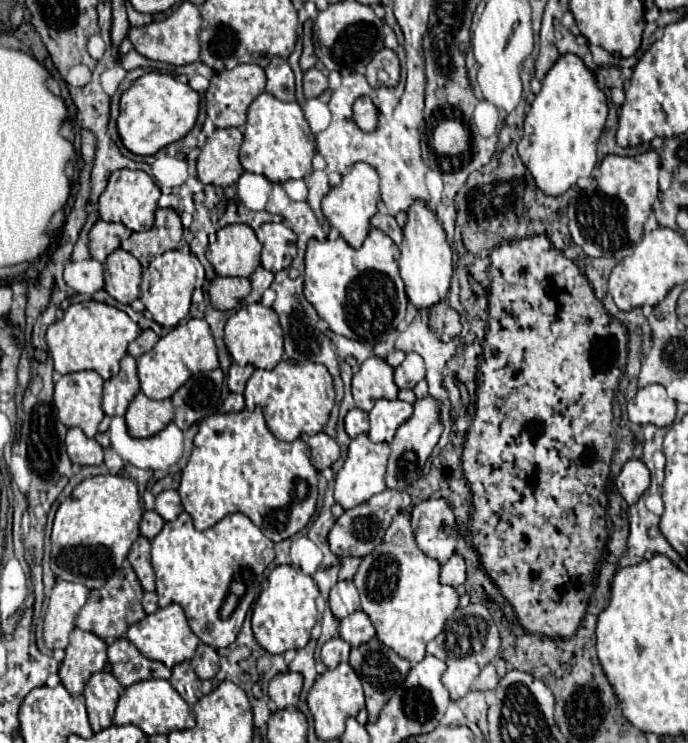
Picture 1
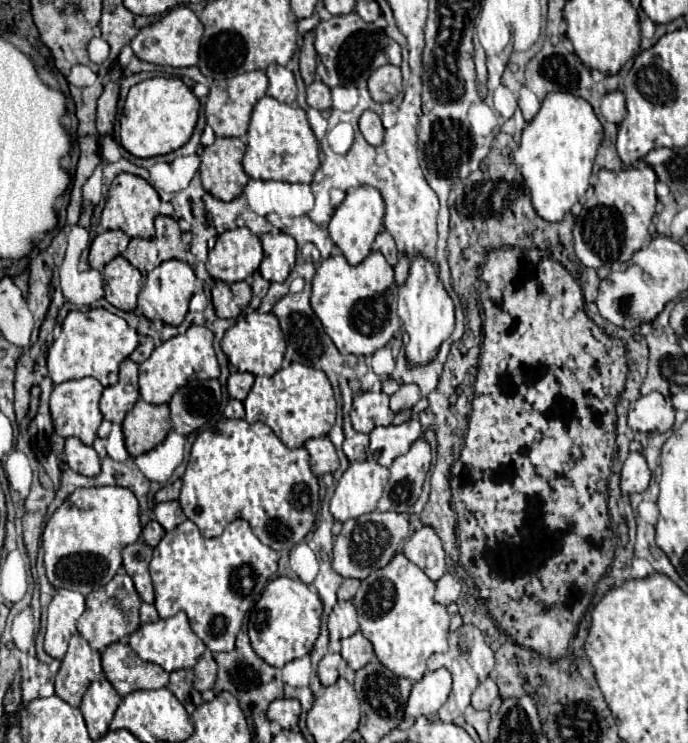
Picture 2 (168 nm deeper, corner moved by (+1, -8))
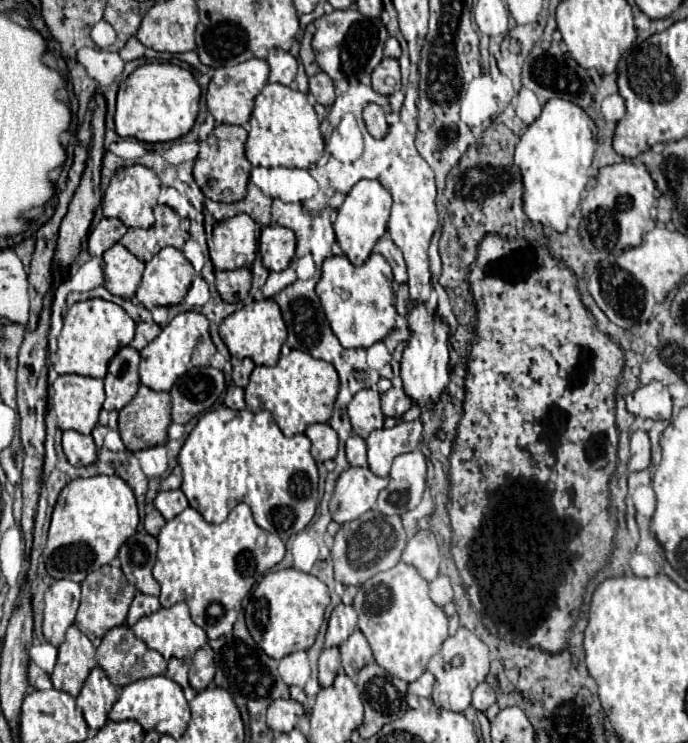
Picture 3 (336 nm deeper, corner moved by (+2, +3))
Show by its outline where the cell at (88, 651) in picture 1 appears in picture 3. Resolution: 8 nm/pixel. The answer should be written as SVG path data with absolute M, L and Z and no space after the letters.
M70 625L64 643L58 647L58 661L52 671L54 687L76 697L88 673L98 665L94 653L96 647L90 639L76 625Z

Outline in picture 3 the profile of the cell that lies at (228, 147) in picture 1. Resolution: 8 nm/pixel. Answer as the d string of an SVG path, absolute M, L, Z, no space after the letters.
M216 125L206 141L200 141L200 153L194 161L194 179L202 193L212 201L234 203L246 197L246 185L250 179L250 161L244 155L246 129L238 125Z

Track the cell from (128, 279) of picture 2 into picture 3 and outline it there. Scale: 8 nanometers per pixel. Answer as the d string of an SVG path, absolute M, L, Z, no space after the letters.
M116 243L104 253L104 287L112 295L132 299L142 273L144 263L138 261L124 245Z

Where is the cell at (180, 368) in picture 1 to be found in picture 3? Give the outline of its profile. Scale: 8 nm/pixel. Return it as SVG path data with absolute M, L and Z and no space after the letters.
M186 311L178 313L164 329L162 333L150 341L140 351L140 381L154 389L154 391L170 391L178 377L182 377L192 367L204 367L210 365L210 357L216 353L216 347L208 333L208 319L202 313Z

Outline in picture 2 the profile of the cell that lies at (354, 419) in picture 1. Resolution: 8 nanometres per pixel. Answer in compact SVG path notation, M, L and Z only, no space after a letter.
M353 434L351 438L347 438L343 442L343 452L349 458L349 462L357 462L357 460L365 460L367 458L367 450L369 450L369 436L367 434Z

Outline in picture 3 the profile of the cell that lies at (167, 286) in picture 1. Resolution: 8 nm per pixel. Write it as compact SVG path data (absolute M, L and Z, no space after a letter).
M164 247L146 263L146 271L133 302L142 303L146 309L176 305L188 293L194 272L190 261L180 249Z

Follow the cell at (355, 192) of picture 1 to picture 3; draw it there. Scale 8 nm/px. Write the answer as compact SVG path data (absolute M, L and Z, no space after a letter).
M364 179L360 183L356 183L354 189L346 195L346 201L338 209L338 215L336 215L336 221L334 221L334 233L336 233L338 245L342 247L344 255L348 257L348 261L352 265L358 267L370 257L372 247L386 233L390 209L392 209L392 197L378 181Z

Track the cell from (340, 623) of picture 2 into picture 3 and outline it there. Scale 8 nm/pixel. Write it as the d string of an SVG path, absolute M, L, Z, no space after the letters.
M338 605L330 619L326 631L326 645L324 647L340 647L358 627L358 617L352 605Z

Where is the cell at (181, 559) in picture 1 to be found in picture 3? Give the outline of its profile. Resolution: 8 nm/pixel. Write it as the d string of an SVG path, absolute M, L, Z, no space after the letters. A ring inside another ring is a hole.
M246 503L236 505L228 519L220 525L204 521L204 517L186 507L174 519L166 521L158 535L158 559L154 565L154 579L160 583L162 607L172 607L184 601L190 607L190 615L200 625L208 639L216 639L232 631L236 617L242 609L242 599L252 585L270 571L284 557L284 543L280 537L260 529ZM220 605L220 615L210 615L210 607Z

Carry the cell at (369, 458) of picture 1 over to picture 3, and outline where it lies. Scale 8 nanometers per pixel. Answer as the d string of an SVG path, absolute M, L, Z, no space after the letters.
M350 467L336 481L336 491L330 499L330 515L336 523L348 523L374 509L378 493L388 485L388 479L376 477L368 467Z

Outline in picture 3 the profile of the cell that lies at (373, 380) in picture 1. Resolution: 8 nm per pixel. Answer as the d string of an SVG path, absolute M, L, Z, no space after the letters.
M376 387L358 391L348 403L348 415L354 433L362 439L368 439L374 429L380 429L384 425L384 415L380 411L380 393Z

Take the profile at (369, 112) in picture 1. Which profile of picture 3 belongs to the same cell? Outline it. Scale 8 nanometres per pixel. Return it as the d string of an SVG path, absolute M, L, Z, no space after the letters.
M370 103L364 109L364 123L366 123L368 133L376 139L382 139L388 133L388 123L386 123L386 117L384 117L384 111L380 105Z

